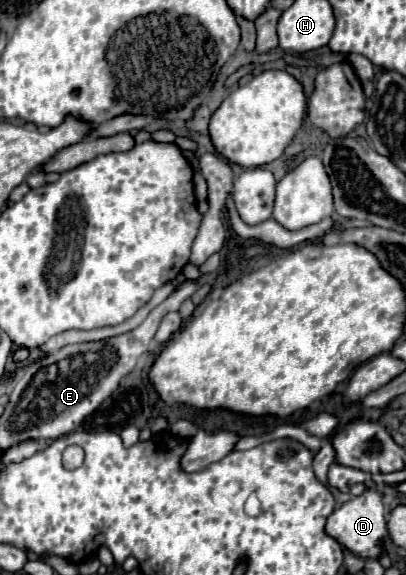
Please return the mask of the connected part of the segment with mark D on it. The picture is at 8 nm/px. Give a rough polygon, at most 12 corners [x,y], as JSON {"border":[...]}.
{"border":[[366,488],[334,510],[326,532],[362,558],[388,534],[382,494]]}

